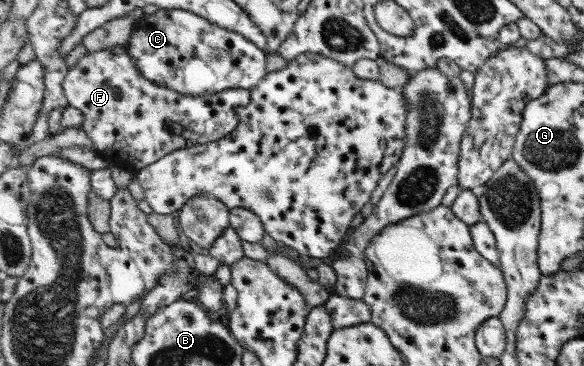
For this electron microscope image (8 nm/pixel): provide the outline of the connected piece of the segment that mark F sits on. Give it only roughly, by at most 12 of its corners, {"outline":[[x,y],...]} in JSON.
{"outline":[[127,45],[63,87],[109,166],[135,172],[231,135],[249,89],[183,96]]}

